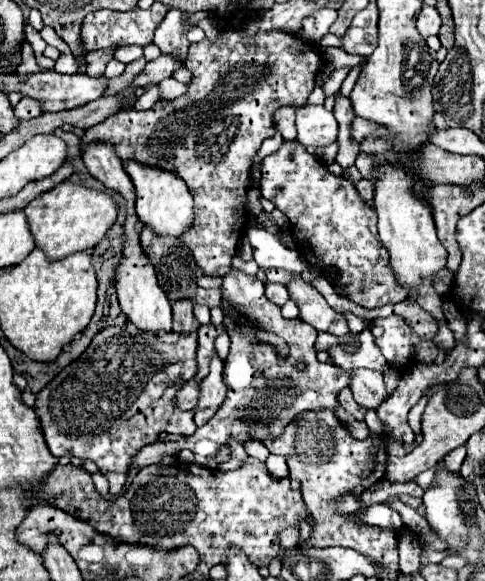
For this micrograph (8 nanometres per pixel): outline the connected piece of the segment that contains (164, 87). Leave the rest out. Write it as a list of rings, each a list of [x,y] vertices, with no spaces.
[[[172,77],[166,78],[159,83],[160,99],[174,100],[186,92],[186,86],[182,82],[176,82]]]

